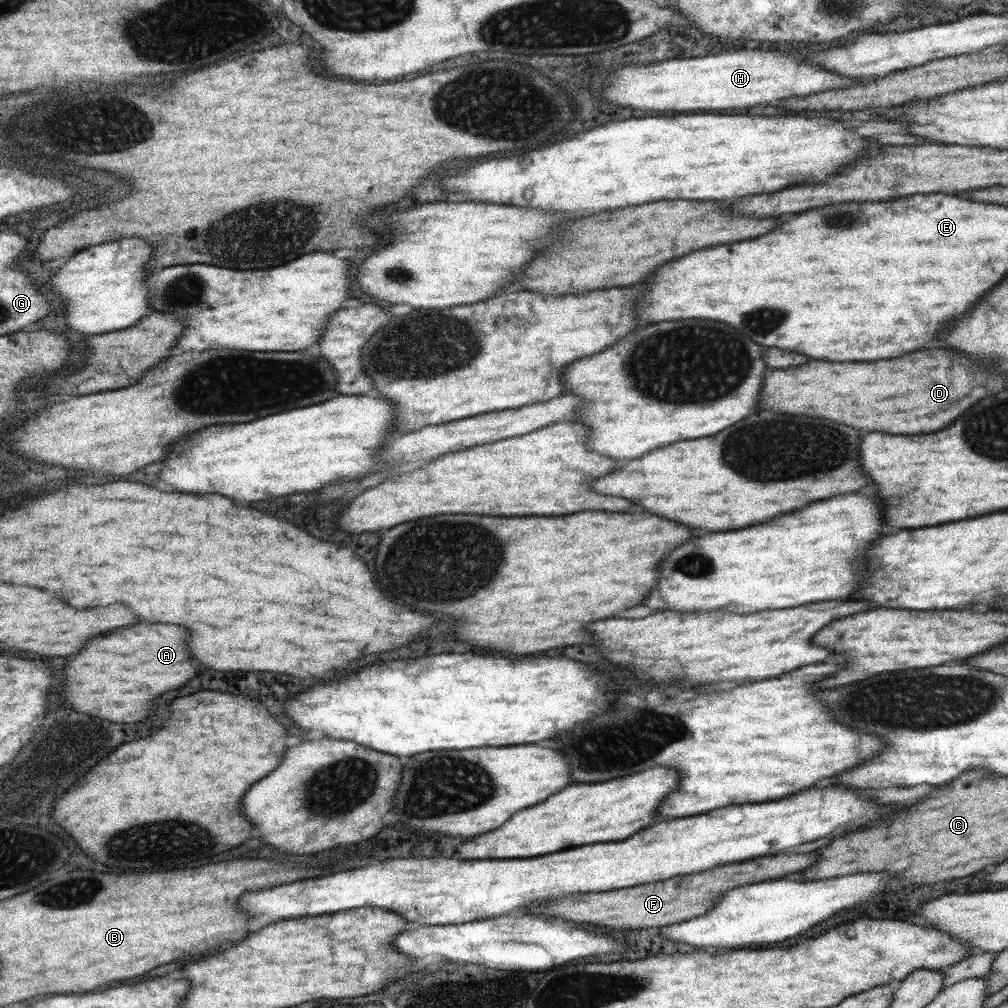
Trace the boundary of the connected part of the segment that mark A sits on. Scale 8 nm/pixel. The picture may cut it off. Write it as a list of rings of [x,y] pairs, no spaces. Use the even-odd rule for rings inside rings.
[[[139,622],[133,626],[127,626],[119,632],[107,634],[99,640],[91,640],[87,648],[81,654],[75,654],[69,658],[65,668],[65,698],[67,702],[77,710],[91,716],[99,716],[111,722],[139,722],[141,718],[147,718],[153,712],[151,704],[155,696],[177,690],[185,686],[187,680],[191,680],[195,672],[195,660],[187,654],[187,638],[189,632],[175,624],[147,624]]]

